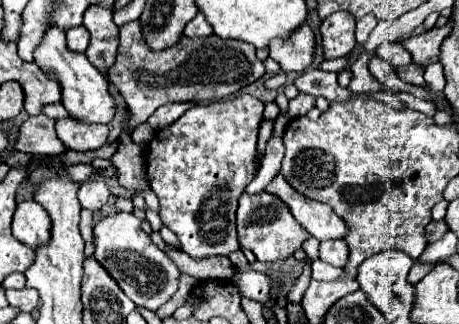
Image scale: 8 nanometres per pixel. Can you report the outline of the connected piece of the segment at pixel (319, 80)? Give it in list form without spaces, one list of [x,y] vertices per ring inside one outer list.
[[[306,70],[300,74],[294,82],[294,86],[310,96],[324,96],[328,102],[346,102],[352,98],[352,92],[348,88],[338,86],[334,72],[322,72],[322,70]]]

